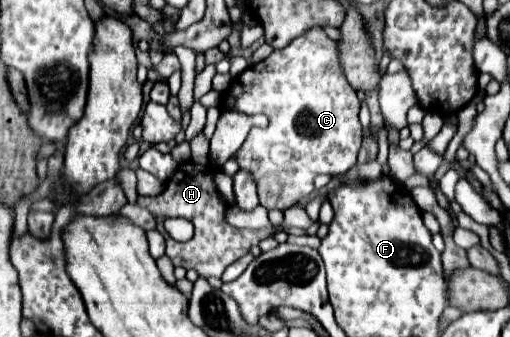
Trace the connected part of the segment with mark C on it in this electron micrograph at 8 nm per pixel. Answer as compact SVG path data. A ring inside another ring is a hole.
M315 26L303 36L295 38L289 46L275 50L263 64L249 66L221 96L221 112L243 112L243 114L265 114L269 124L265 128L253 126L247 140L233 156L241 170L255 176L259 202L265 208L287 210L313 192L313 180L319 174L339 176L357 164L357 152L361 148L361 122L359 122L359 98L347 82L339 62L335 42Z

